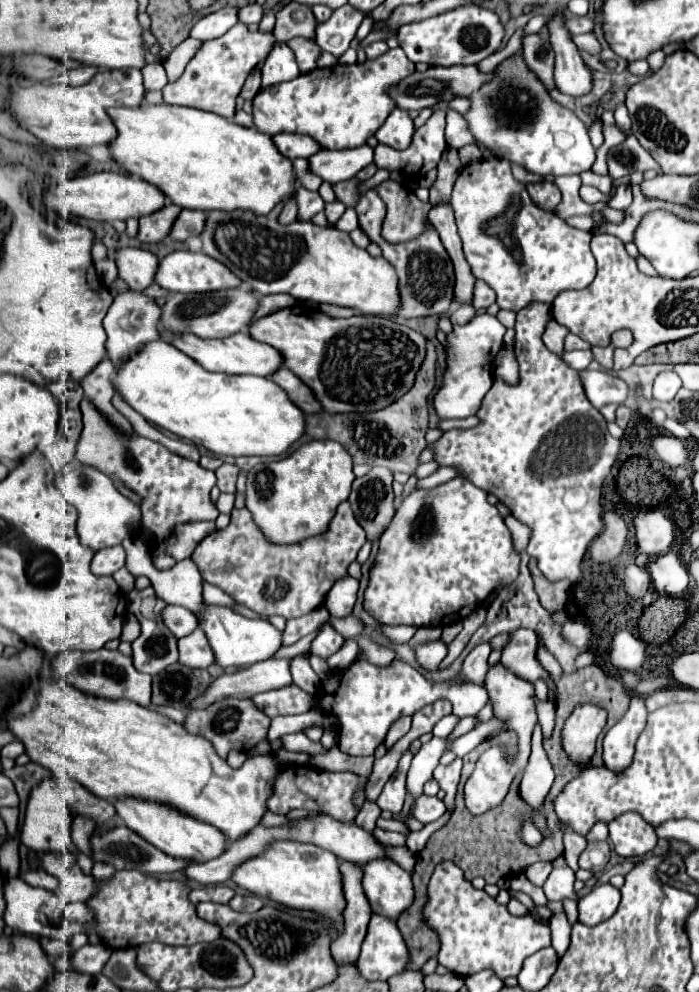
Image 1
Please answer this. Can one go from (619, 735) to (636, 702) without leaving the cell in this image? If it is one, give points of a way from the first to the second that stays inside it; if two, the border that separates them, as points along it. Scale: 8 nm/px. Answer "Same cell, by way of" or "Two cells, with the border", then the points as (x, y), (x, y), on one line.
Same cell, by way of (628, 719)

